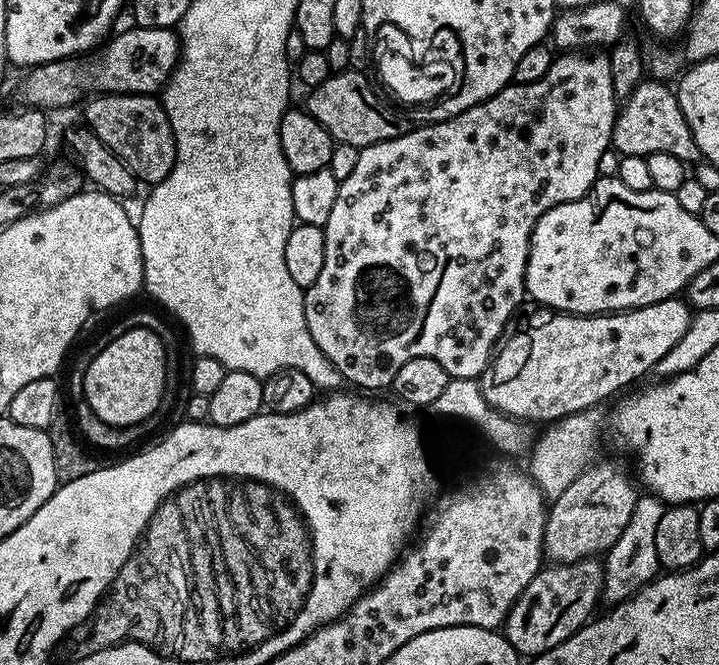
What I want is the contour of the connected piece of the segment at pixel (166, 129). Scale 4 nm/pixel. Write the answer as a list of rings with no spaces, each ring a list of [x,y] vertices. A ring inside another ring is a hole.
[[[129,92],[96,94],[87,101],[84,116],[87,127],[136,176],[141,185],[165,183],[177,171],[176,139],[163,103],[155,95],[139,96]]]

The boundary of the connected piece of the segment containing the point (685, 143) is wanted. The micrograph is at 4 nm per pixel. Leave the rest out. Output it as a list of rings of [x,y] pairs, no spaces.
[[[651,78],[645,79],[619,105],[616,125],[612,131],[613,149],[617,148],[621,157],[649,156],[650,154],[674,154],[674,158],[685,162],[701,159],[700,148],[694,142],[694,134],[682,114],[675,91],[667,83]]]

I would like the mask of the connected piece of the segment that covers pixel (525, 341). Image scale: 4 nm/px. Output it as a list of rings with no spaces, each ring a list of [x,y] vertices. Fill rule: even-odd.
[[[680,298],[632,308],[629,312],[610,312],[599,316],[553,312],[543,306],[533,309],[533,312],[521,311],[504,329],[486,370],[478,379],[486,402],[490,402],[494,410],[512,416],[515,420],[535,422],[537,425],[540,423],[540,426],[561,420],[563,416],[603,405],[603,400],[611,401],[617,394],[625,391],[623,388],[627,384],[642,379],[647,372],[651,373],[656,364],[662,362],[666,354],[670,354],[670,349],[678,346],[694,315],[693,309]]]

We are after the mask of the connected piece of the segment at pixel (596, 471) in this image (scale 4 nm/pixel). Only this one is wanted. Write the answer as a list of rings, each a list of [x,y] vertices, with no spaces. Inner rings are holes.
[[[602,460],[580,472],[569,488],[551,501],[544,531],[544,554],[552,564],[573,564],[608,553],[634,514],[637,485],[634,480],[632,485],[622,465]]]

